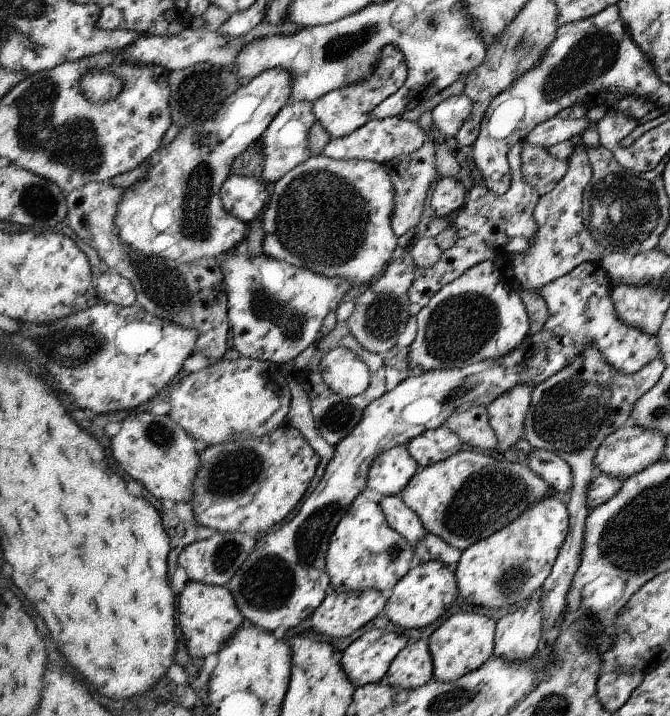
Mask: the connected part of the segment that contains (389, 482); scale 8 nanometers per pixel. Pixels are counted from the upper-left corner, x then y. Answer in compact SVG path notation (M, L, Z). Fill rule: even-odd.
M394 446L372 460L366 490L376 490L382 496L400 495L419 471L419 464L408 448Z

